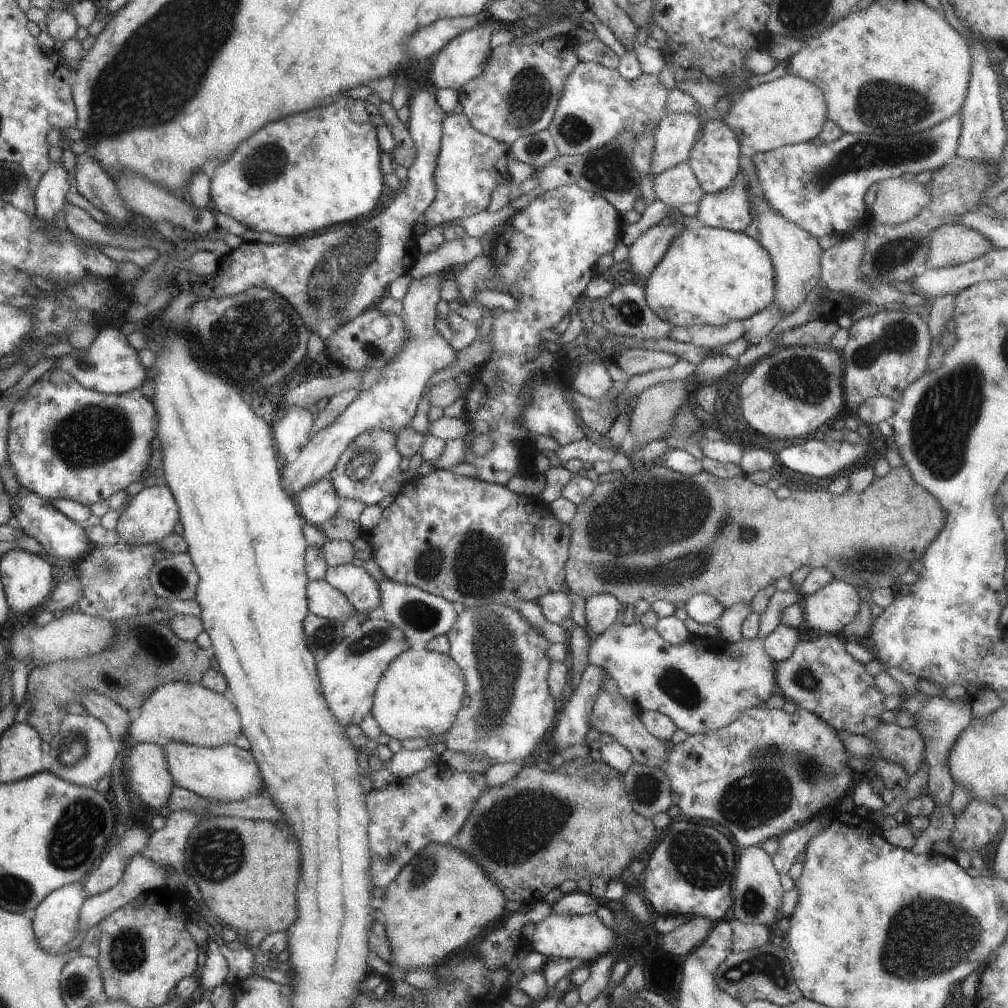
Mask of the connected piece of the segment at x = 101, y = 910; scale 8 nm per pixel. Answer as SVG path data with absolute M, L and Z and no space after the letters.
M135 854L128 863L122 878L110 890L106 890L106 892L93 896L92 898L87 898L84 901L80 916L78 916L76 930L78 930L78 933L86 932L86 930L89 931L92 926L96 926L107 914L133 901L136 896L142 894L144 891L163 888L166 880L168 880L168 876L170 874L168 874L168 870L162 864L158 864L158 862L150 860L150 858L144 858L144 856Z

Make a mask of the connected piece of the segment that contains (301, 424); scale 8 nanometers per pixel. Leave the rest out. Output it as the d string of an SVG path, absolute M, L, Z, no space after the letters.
M294 407L286 410L271 424L275 449L281 464L286 464L298 456L299 450L305 445L306 436L310 436L312 432L314 418L312 408Z

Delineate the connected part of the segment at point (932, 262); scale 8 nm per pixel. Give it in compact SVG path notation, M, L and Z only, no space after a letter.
M957 222L936 228L927 240L927 268L956 266L981 257L994 248L978 230L970 230Z

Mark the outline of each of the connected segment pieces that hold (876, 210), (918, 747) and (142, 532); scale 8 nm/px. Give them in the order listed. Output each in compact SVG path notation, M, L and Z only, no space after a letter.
M901 176L879 180L878 193L869 213L877 224L897 225L910 220L930 204L930 194L916 181L906 182Z
M882 721L878 724L878 730L868 734L868 738L878 746L882 759L902 766L908 776L920 768L925 755L925 742L918 730Z
M154 484L154 486L145 487L138 494L127 499L119 512L116 533L119 540L130 544L130 546L156 543L173 532L178 521L178 505L172 491L166 484Z

